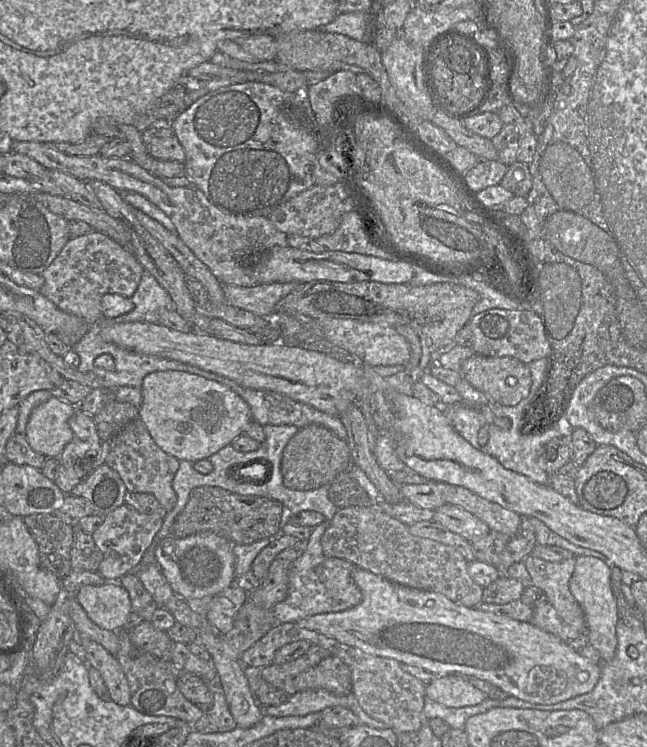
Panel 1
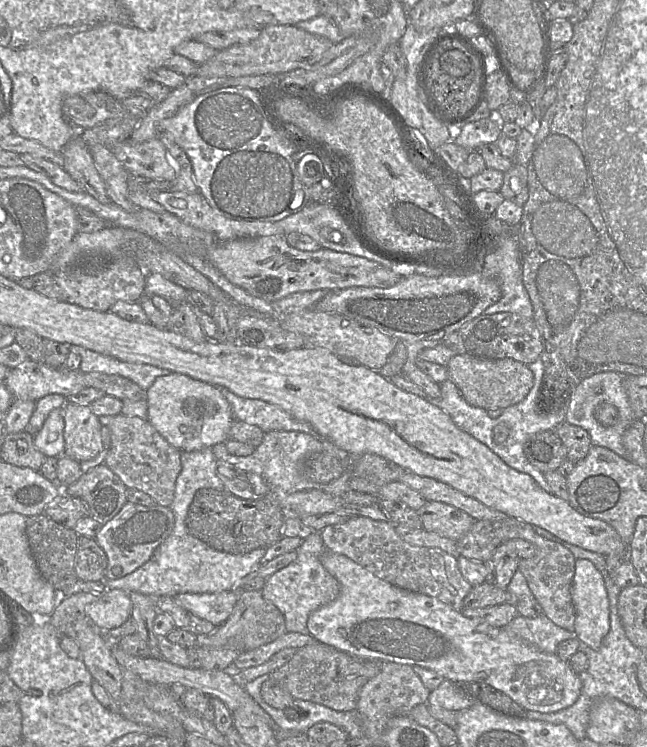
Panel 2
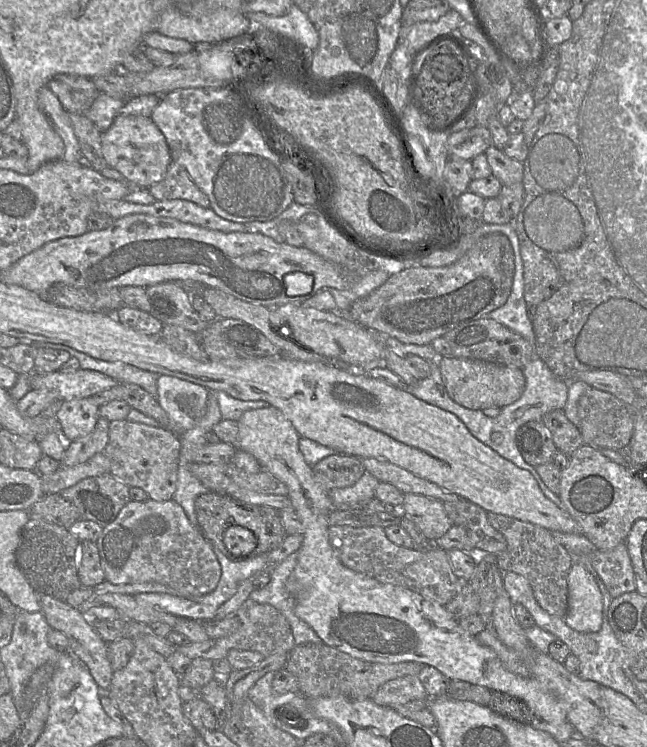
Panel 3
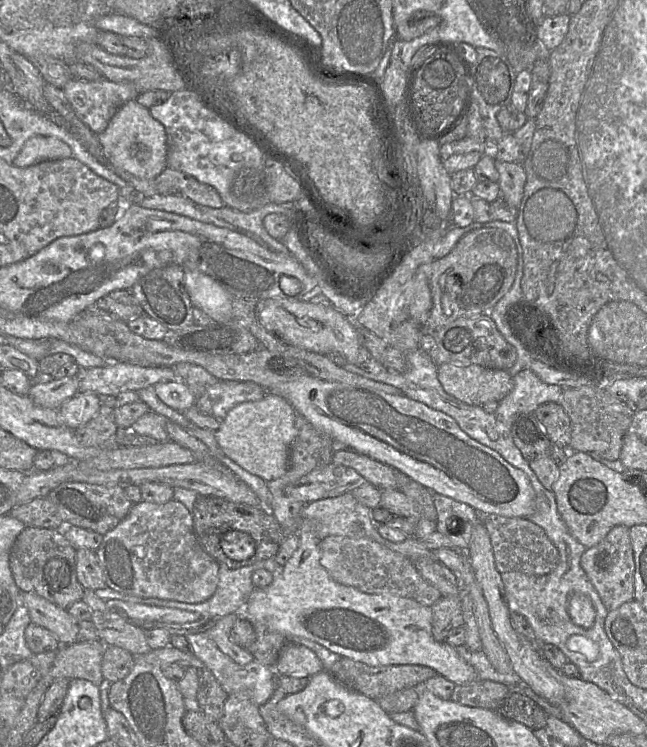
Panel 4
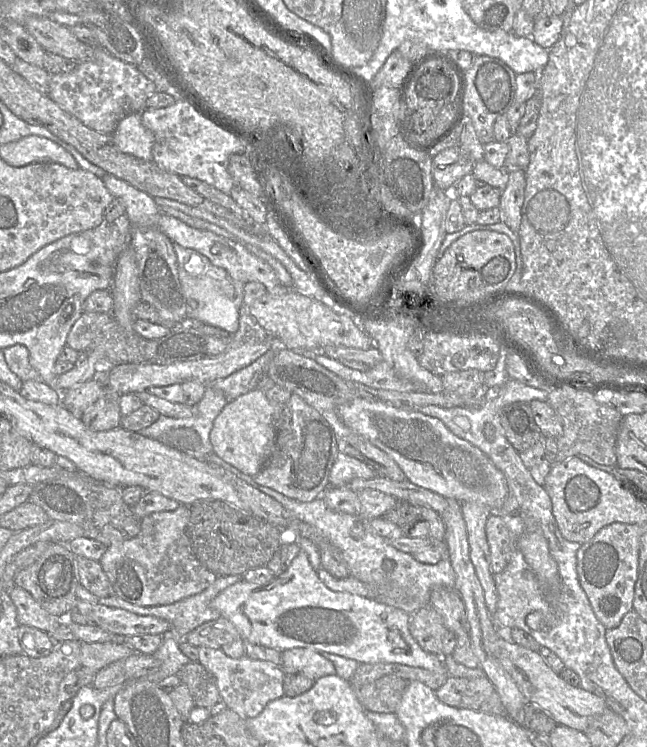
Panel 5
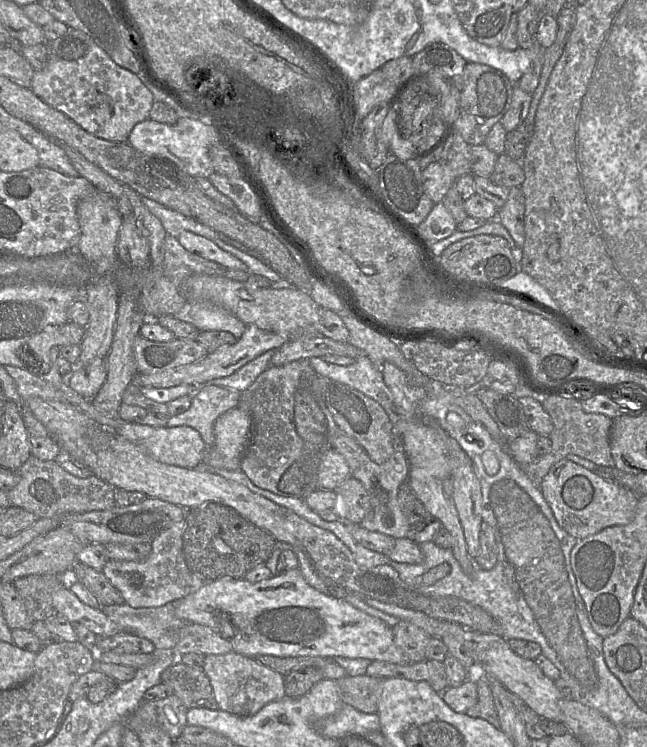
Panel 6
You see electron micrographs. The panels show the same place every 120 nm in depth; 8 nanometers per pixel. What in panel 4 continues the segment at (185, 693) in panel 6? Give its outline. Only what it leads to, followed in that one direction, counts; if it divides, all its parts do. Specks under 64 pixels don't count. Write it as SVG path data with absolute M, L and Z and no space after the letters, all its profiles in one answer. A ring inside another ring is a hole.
M205 667L199 669L197 701L200 709L215 722L223 716L224 704L228 695L214 675Z

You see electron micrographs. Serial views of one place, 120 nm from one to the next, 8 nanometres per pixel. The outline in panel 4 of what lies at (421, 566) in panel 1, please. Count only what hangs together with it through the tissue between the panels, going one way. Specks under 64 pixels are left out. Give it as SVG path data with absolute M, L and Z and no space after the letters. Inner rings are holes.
M327 536L320 541L320 553L320 564L335 582L363 593L409 598L428 607L443 597L424 580L410 559L369 538Z

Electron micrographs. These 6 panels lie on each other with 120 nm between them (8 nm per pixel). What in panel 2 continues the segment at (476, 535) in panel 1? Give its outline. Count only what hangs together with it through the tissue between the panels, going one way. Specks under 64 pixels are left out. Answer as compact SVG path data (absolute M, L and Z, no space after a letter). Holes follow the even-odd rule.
M427 501L417 513L424 530L455 541L463 537L475 522L467 513L443 502Z

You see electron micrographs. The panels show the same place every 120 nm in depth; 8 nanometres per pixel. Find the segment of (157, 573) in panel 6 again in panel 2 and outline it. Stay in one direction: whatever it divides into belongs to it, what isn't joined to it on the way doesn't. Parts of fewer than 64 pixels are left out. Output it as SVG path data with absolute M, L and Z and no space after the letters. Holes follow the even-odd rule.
M127 501L121 510L97 533L95 540L107 556L105 577L121 578L146 563L154 551L171 534L174 527L174 513L170 507L144 506Z

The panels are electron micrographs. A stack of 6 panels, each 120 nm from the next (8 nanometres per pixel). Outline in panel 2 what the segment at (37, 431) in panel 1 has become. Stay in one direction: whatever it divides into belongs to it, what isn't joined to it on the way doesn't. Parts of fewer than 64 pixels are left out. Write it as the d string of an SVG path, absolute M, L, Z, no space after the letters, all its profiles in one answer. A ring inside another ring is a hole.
M63 408L50 412L42 428L33 436L35 447L46 457L59 457L64 453L64 415Z

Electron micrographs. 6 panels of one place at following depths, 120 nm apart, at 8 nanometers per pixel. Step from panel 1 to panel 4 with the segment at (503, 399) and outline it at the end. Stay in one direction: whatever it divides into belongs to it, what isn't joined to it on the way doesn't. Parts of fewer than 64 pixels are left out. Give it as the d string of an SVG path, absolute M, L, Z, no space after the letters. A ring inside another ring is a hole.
M444 363L437 367L437 376L444 390L468 405L482 406L499 402L514 386L507 370Z

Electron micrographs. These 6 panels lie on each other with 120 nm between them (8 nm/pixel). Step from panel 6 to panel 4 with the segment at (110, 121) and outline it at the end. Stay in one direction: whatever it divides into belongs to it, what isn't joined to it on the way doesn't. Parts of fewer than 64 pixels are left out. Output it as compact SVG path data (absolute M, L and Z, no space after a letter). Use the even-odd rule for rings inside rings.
M72 78L62 88L78 118L94 133L103 132L120 107L140 94L130 82Z

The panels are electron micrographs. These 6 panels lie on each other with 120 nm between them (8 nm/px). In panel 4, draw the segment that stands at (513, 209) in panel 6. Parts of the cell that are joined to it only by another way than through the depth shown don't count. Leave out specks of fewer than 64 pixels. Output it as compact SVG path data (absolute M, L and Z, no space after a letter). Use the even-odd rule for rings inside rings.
M495 160L494 164L499 173L500 197L509 205L519 209L526 182L523 165L517 162L502 162L499 160Z

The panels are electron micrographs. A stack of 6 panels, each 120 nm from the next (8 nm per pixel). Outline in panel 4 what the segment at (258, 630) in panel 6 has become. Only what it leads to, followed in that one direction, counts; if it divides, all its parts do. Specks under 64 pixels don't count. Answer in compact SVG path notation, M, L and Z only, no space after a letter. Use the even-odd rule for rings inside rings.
M300 520L298 525L299 545L288 562L281 568L272 582L264 588L255 588L248 597L242 615L254 626L265 626L288 640L305 638L324 646L342 657L365 663L372 667L392 665L421 665L432 668L436 673L463 685L477 679L477 673L458 654L456 647L437 642L432 635L431 607L417 601L395 595L366 594L354 587L335 582L320 564L320 538L315 533L315 524Z

